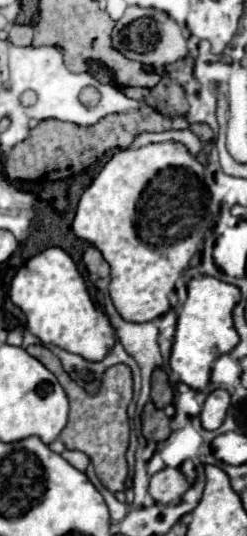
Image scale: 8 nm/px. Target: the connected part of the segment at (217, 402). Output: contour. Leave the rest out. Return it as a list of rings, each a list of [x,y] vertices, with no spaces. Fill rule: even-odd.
[[[215,389],[213,393],[209,393],[203,411],[199,415],[203,429],[217,429],[227,415],[227,407],[229,407],[229,393],[225,389]]]

